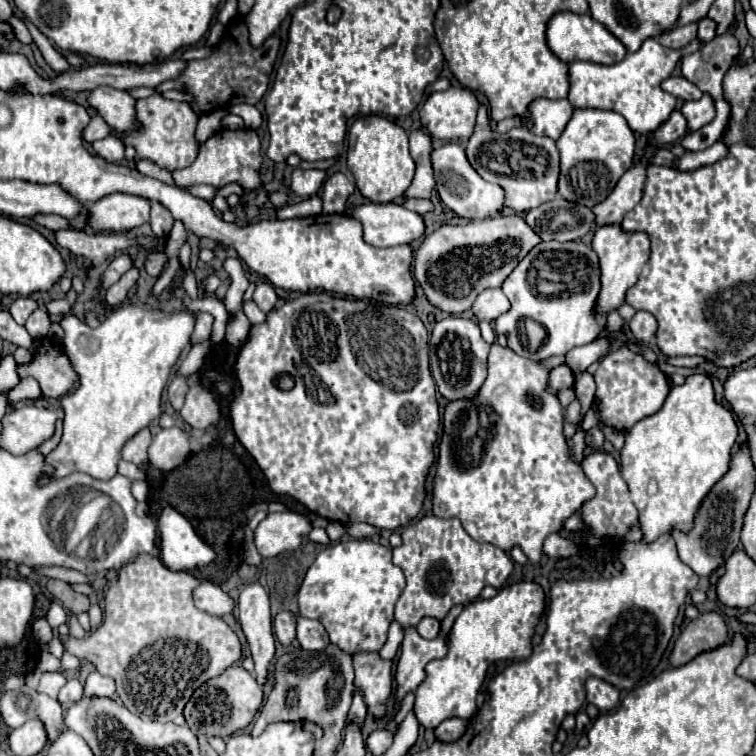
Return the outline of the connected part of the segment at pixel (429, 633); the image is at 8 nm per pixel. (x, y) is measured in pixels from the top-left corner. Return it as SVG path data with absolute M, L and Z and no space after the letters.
M423 618L423 620L417 624L417 632L419 632L419 636L431 640L431 638L437 636L439 626L441 626L441 624L439 624L435 618Z

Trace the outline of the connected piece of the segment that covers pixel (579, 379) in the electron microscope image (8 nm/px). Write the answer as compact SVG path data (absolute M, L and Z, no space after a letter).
M581 372L575 376L575 394L577 394L577 400L581 402L583 406L583 412L589 408L589 404L593 402L593 394L595 392L595 380L589 372Z

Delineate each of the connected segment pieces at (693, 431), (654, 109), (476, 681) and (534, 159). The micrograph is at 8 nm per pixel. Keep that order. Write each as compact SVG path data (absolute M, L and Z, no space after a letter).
M691 374L681 386L671 386L659 412L643 418L625 432L621 474L639 508L643 542L679 528L687 532L709 488L729 470L731 448L737 438L733 412L715 400L713 382L705 374Z
M655 38L643 42L637 52L629 52L621 62L603 66L595 62L571 62L569 64L569 102L575 108L599 108L599 110L613 110L621 114L629 128L639 134L655 132L671 114L677 104L677 98L667 94L661 88L661 82L671 76L673 68L677 66L681 52L667 50Z
M535 582L511 584L501 588L495 598L477 598L475 602L469 602L451 628L447 656L427 664L427 678L415 692L415 716L421 726L435 728L453 716L471 720L477 714L475 702L485 680L485 662L523 662L523 658L529 658L535 626L543 612L545 592Z
M475 94L481 100L477 110L475 132L467 142L467 158L479 176L487 182L495 182L505 190L505 206L517 212L527 212L543 202L549 202L557 196L559 180L559 150L555 140L535 136L527 128L511 128L505 134L497 134L489 128L489 114L483 94Z

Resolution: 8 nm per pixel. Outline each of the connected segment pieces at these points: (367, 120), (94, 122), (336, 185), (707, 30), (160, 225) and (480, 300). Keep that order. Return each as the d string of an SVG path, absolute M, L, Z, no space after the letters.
M385 116L357 118L349 130L347 168L353 172L359 192L371 202L401 200L415 176L415 162L409 156L407 132Z
M95 114L89 122L89 126L83 130L83 138L87 142L93 142L93 140L99 140L99 138L105 138L109 132L111 132L111 126L103 118L99 118L99 114Z
M331 174L323 184L323 214L341 214L353 190L355 184L345 174Z
M709 18L699 20L699 30L697 30L697 40L701 42L701 46L705 46L707 42L711 42L715 38L715 22Z
M153 202L151 204L151 228L153 228L153 234L163 238L171 232L171 226L173 226L173 216L159 204L159 202Z
M501 288L483 290L473 304L473 314L477 316L477 320L487 320L487 322L493 322L507 310L509 310L509 300Z

